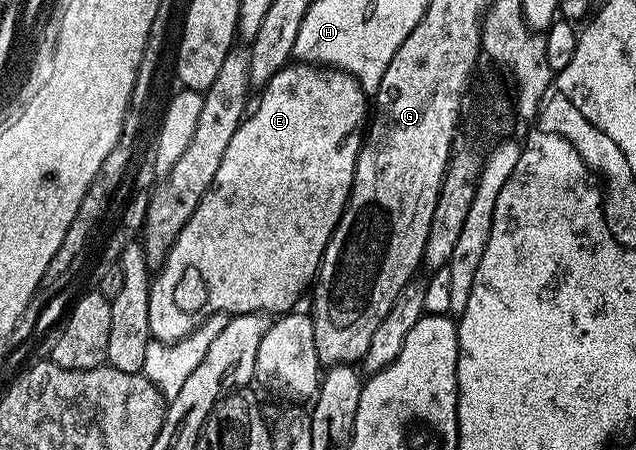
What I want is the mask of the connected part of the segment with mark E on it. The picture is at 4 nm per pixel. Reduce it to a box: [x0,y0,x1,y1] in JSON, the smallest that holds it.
[149,63,369,341]

